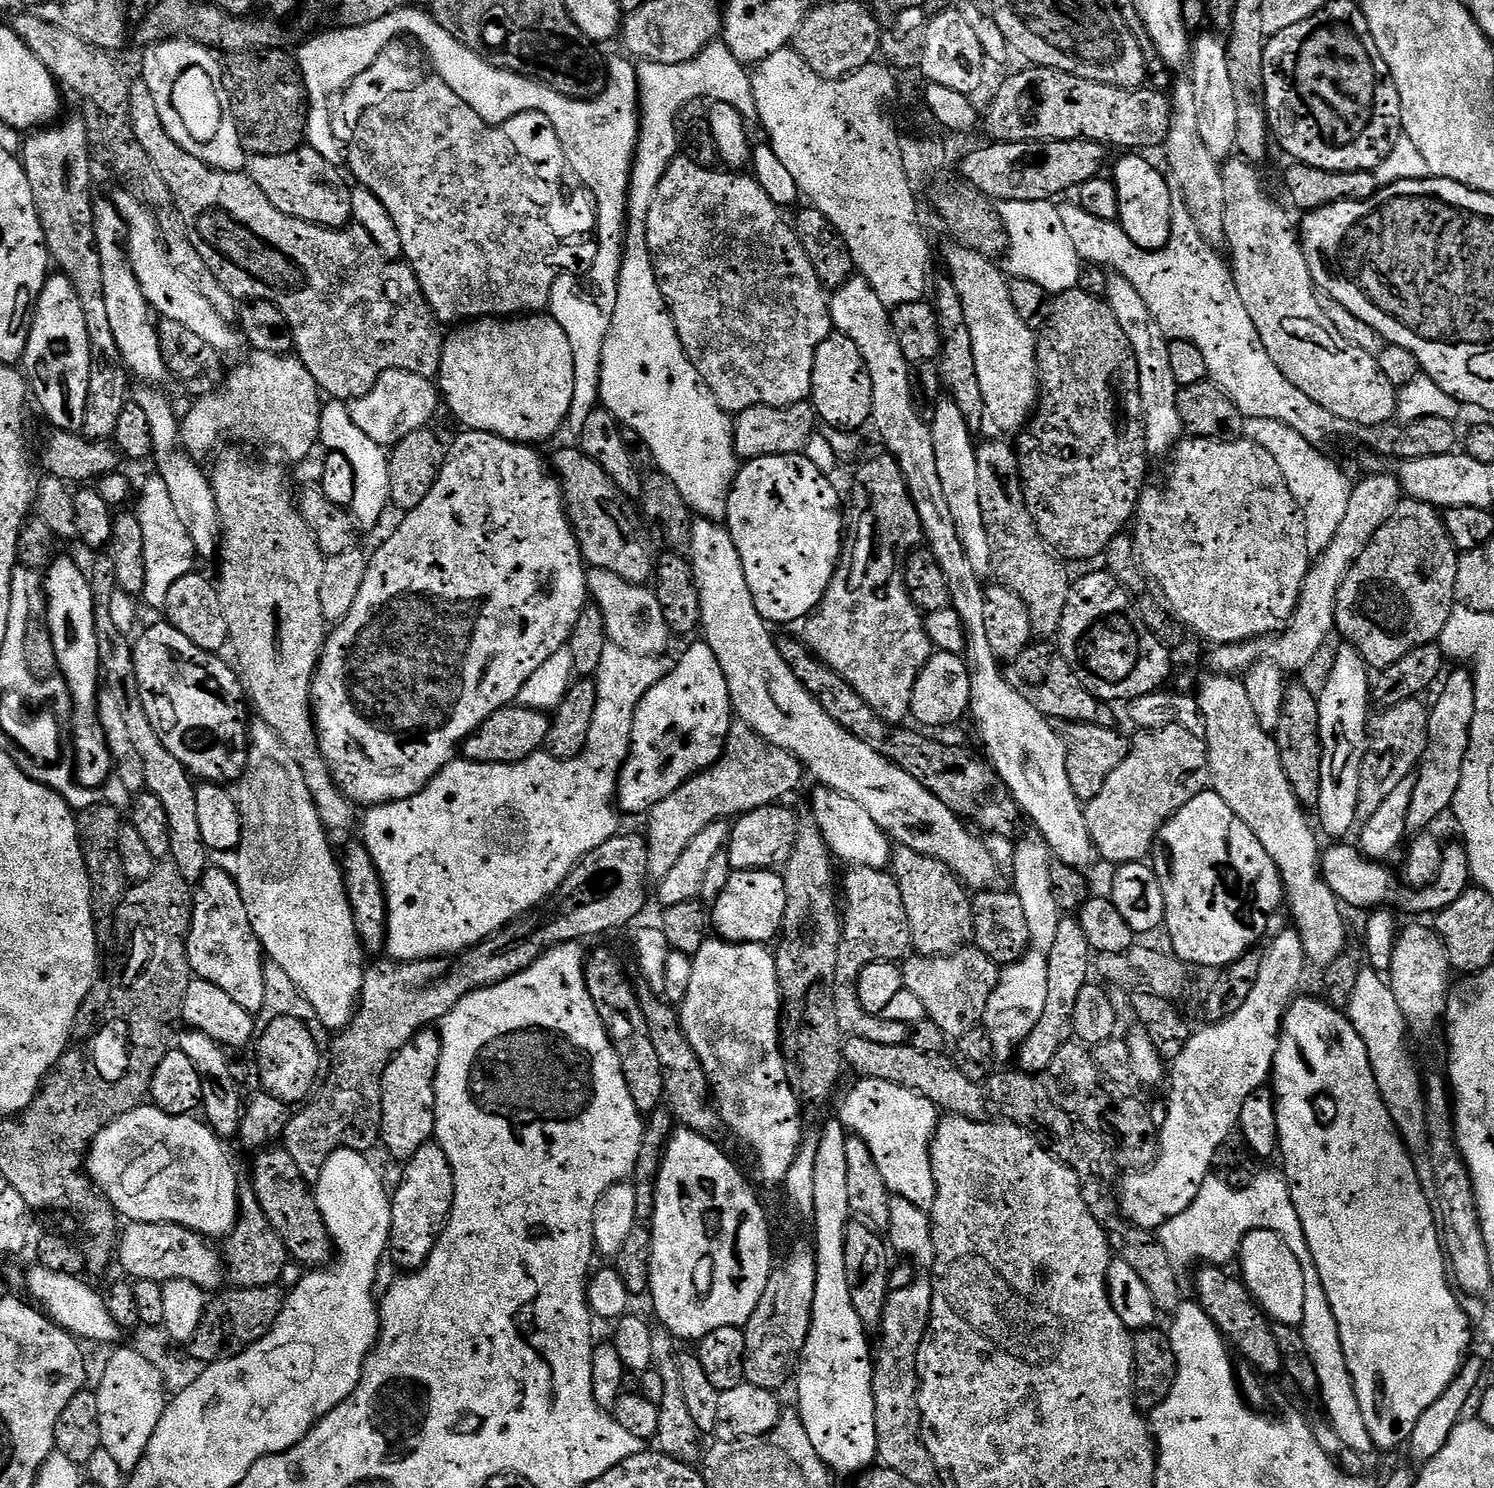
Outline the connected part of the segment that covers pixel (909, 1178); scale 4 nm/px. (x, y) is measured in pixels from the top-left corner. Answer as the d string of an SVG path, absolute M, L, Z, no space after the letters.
M863 1078L855 1081L857 1084L844 1096L840 1104L840 1120L849 1129L853 1136L861 1136L870 1146L870 1152L874 1154L874 1162L878 1162L878 1170L886 1181L886 1186L893 1196L912 1202L925 1210L934 1206L936 1197L936 1183L932 1173L932 1139L936 1137L936 1125L938 1123L938 1109L931 1104L922 1094L918 1094L913 1088L898 1086L894 1082L882 1082L881 1080L866 1080Z

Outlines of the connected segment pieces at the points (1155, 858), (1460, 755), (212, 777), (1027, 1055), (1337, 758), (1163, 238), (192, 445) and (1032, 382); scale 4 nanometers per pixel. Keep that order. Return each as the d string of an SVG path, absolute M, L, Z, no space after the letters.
M1214 790L1199 792L1164 823L1150 853L1150 864L1162 886L1163 927L1168 928L1171 955L1185 966L1197 964L1200 968L1211 970L1227 968L1253 951L1260 939L1265 939L1268 916L1282 908L1286 900L1284 883L1270 854L1266 854L1262 842L1254 838L1250 826L1246 826L1246 822L1242 822L1242 818L1238 818L1238 814L1234 814L1234 810L1230 810L1230 806L1226 806L1224 799Z
M1464 670L1456 671L1460 672L1450 673L1448 681L1444 680L1439 685L1440 694L1434 706L1431 705L1429 709L1427 746L1417 764L1414 793L1406 816L1407 830L1410 834L1423 833L1440 814L1446 814L1451 809L1454 795L1462 780L1462 766L1465 765L1470 726L1474 720L1475 697L1471 675Z
M152 624L142 632L134 640L138 686L162 745L197 781L223 786L239 781L246 770L250 743L250 704L241 673L219 655L194 646L172 624Z
M1076 918L1060 919L1056 941L1054 941L1054 946L1050 946L1046 955L1048 958L1046 1006L1042 1010L1042 1018L1038 1018L1038 1026L1030 1030L1030 1034L1022 1041L1018 1049L1019 1071L1029 1074L1047 1073L1050 1062L1054 1062L1054 1054L1058 1054L1058 1050L1062 1050L1062 1046L1073 1039L1072 1023L1074 1022L1074 1005L1078 1003L1078 990L1082 990L1082 986L1090 982L1090 976L1088 976L1090 949L1082 926Z
M1341 643L1339 647L1324 680L1324 689L1318 692L1322 774L1314 809L1315 815L1320 815L1319 831L1333 836L1331 839L1336 842L1343 841L1347 837L1344 835L1358 824L1358 782L1364 751L1368 748L1370 723L1370 669L1352 645Z
M1126 154L1120 159L1112 174L1113 184L1118 192L1119 227L1140 249L1156 252L1169 242L1172 229L1172 197L1174 195L1171 183L1161 172L1140 154Z
M269 352L251 353L245 364L227 373L226 379L216 391L205 396L195 397L191 401L192 409L183 413L180 420L180 443L183 451L193 460L204 462L204 459L220 444L223 436L237 436L240 440L265 440L273 444L288 460L304 460L320 444L320 412L322 393L314 382L314 374L300 360L299 356L289 354L275 356Z
M958 243L944 256L946 274L952 279L954 290L958 290L958 299L962 302L962 311L966 314L966 326L970 326L970 342L974 354L974 370L978 370L978 386L982 390L985 417L996 428L1016 434L1027 425L1030 417L1037 411L1040 396L1040 383L1036 374L1036 338L1037 333L1018 318L1014 302L1010 302L1009 277L1004 274L1001 265L993 257L983 256L974 250L964 248Z

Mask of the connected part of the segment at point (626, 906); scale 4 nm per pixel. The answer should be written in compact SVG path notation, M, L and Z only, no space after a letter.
M617 834L610 838L598 850L586 854L576 864L576 868L560 883L558 891L549 896L539 908L526 916L507 924L499 932L487 936L481 944L476 944L464 952L450 956L435 956L429 960L394 960L376 958L364 969L364 981L356 1015L339 1033L340 1036L330 1044L330 1067L319 1085L320 1097L316 1101L305 1103L286 1126L282 1137L282 1146L294 1158L298 1170L302 1170L305 1180L314 1186L322 1174L322 1166L330 1154L339 1148L349 1148L355 1152L371 1153L371 1148L381 1143L382 1126L382 1078L386 1066L424 1028L439 1025L462 998L479 988L489 988L509 980L514 974L526 970L544 952L560 944L585 942L591 936L600 936L603 932L612 932L615 928L624 928L644 908L648 900L648 841L643 835L624 836Z

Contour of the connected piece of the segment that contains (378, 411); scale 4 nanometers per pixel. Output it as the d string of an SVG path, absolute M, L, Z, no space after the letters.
M390 370L382 374L378 382L374 382L374 390L370 390L370 394L362 394L362 398L351 401L347 407L350 418L371 441L391 450L398 442L402 442L402 438L406 438L406 434L414 434L414 430L422 430L433 423L431 420L435 418L436 411L442 408L442 397L439 387L429 377L410 374L410 370Z

